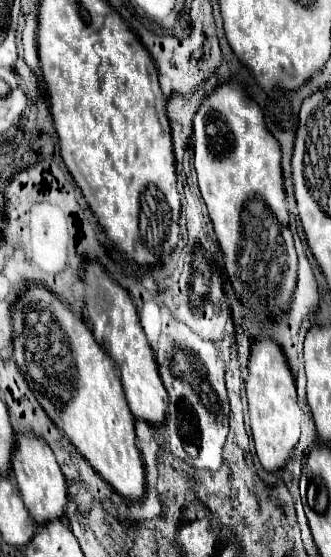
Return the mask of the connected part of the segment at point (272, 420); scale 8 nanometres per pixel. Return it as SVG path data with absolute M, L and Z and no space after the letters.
M271 339L255 341L249 359L249 377L245 381L247 403L249 403L249 423L255 441L255 453L265 471L275 473L283 469L293 455L299 441L303 411L297 403L297 391L293 375L283 359L283 351Z

